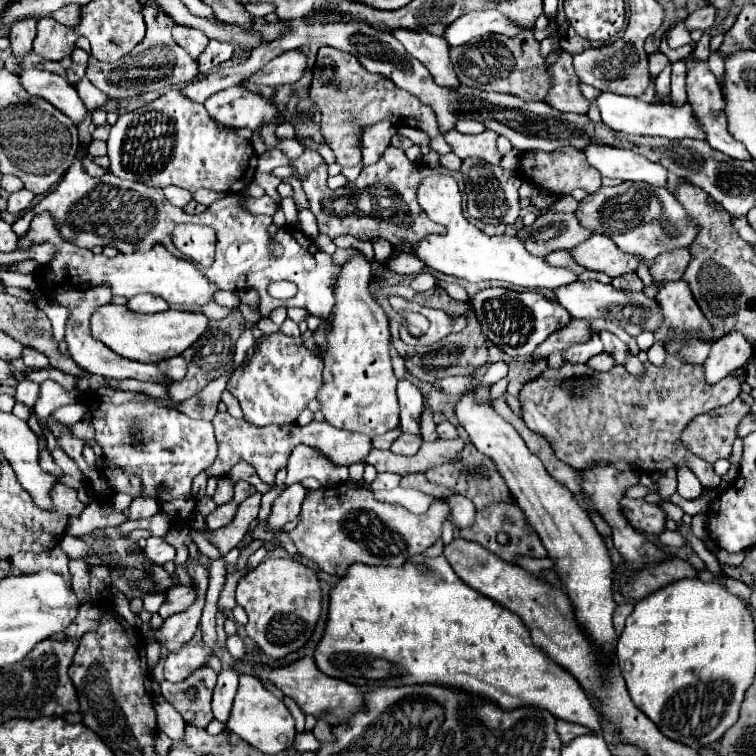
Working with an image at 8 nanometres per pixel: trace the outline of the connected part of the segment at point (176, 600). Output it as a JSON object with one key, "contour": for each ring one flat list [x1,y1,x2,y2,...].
{"contour":[[171,586,169,588,169,600,165,600,159,608,161,618,169,618,177,612,183,612,189,608,189,604,195,600,195,590,191,586]]}

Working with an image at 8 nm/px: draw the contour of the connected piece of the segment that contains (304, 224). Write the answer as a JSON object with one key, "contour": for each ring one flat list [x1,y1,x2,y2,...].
{"contour":[[298,208,297,211,300,229,302,230,303,234,312,239,316,238,319,231,313,213,309,209]]}

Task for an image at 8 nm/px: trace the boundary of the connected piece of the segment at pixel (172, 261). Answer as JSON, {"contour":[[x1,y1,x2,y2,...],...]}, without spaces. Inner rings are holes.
{"contour":[[39,212,37,216,33,216,29,232,23,238,19,238,17,250,27,250,31,246,45,242,57,248,57,254,51,258,51,262,37,268,37,278,43,284,43,294,49,298,55,298,57,294,63,294,67,290,87,290,107,284,113,296,133,298,135,294,145,292,145,294,161,296,169,306,203,306,211,302,211,296,217,290,189,260,175,258,161,246,155,246,147,254,135,252,135,254,119,254,117,258,105,258,103,254,93,254,87,248,77,248,75,244,69,244,69,240,65,240,61,232,57,232,57,220,53,220,49,212],[61,266,65,270,65,284,55,290,55,272],[73,282,81,282,81,284,73,284]]}

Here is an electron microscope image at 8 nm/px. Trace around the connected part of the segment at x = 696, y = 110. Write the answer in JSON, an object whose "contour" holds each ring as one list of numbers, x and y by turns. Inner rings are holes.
{"contour":[[693,54,685,58,687,62,687,94,689,94,689,104,693,108,693,116,697,116,697,124,701,124,701,130,705,132,705,140,717,148,719,152,737,158,737,160,749,160,749,152,743,148,741,142,737,142,729,132,725,124,725,112,723,112,723,100,721,100,721,90,717,84,717,78,713,72,709,72,709,66,705,60,697,60]]}

